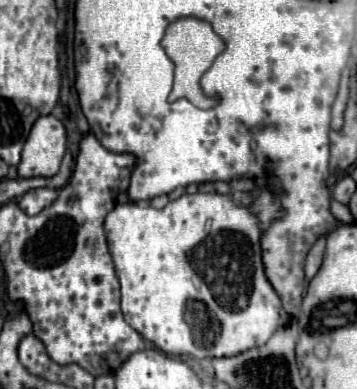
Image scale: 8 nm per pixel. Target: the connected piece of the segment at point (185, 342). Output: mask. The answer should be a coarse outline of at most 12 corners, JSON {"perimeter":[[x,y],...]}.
{"perimeter":[[219,193],[105,217],[125,321],[233,357],[285,325],[257,217]]}

